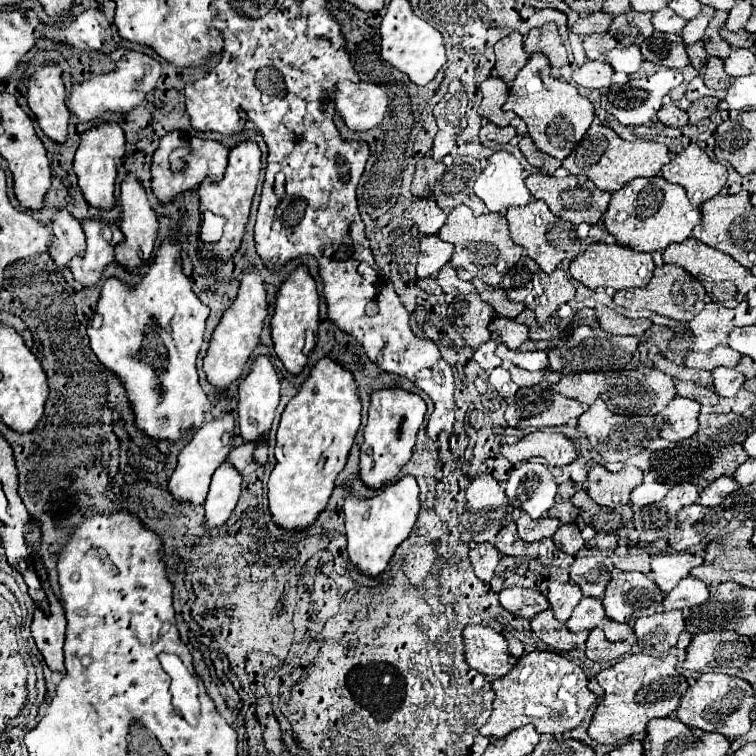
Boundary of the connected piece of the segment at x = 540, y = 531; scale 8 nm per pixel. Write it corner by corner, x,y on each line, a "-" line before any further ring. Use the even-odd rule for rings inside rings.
524,511
520,513
518,521
518,535
532,543
532,541
538,541
538,539
544,539
544,537
552,537
556,533
556,529
560,527
560,521
556,517
544,517
544,519
532,519
530,515
524,515

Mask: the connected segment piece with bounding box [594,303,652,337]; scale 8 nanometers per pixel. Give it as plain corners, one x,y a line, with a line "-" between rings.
600,303
594,309
598,313
600,327
604,331
614,333
614,335
636,335
636,337
642,337
642,333
648,327
652,327
650,319
628,319
628,317
616,313
614,309
610,309
606,305
600,305

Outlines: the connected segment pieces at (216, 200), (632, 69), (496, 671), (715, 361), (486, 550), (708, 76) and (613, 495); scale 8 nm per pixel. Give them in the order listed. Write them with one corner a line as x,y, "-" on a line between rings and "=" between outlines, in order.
248,139
248,141
238,143
234,149
230,149
228,167
220,181
212,183
212,179
204,179
204,183
200,183
200,189
198,189
200,211
212,211
216,215
224,215
224,219
226,219
222,239
218,243
214,243
214,247
210,251
206,251
204,247
198,247
202,255
212,257
212,253
214,253
222,259
230,259
234,255
234,251
240,247
240,241
244,235
244,225
248,221
248,213
250,213
252,197
254,197
254,189
258,183
258,175
260,175
260,149
256,145
256,141
=
628,45
628,47
616,47
608,53
606,61
614,67
614,71
624,71
624,73
636,73
642,63
644,63
644,57
642,57
642,51
638,45
=
468,625
464,629
466,661
470,667
490,679
500,679
512,671
516,659
508,651
508,641
494,629
482,625
=
718,345
708,353
690,353
684,359
686,367
694,367
694,369
716,369
720,365
724,367
736,367
738,361
742,359
742,355
738,355
736,351
732,351
728,345
=
474,543
470,549
470,561
476,571
476,577
488,583
500,561
500,551
492,543
=
708,57
704,83
710,89
728,89
732,85
732,77
724,71
724,61
718,57
=
592,465
588,473
588,493
598,505
622,507
630,503
634,487
642,483
642,471
638,467
624,467
618,473
608,471
604,465

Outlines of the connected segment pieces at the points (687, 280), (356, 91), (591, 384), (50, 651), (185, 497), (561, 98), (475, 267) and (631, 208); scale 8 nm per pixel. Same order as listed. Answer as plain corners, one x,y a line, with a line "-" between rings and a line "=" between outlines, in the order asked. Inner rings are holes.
662,265
654,269
654,275
648,283
648,287
634,287
634,289
624,289
624,291
616,291
614,295
614,303
626,309
650,309
658,315
664,317
672,317
676,321
690,321
692,317
696,317
702,307
704,307
704,287
698,279
692,279
692,275
688,275
688,271
684,271
682,267
676,265
=
340,81
336,109
352,131
366,131
382,123
388,111
388,95
376,83
=
654,369
648,375
640,371
606,371
606,373
576,373
576,375
564,375
552,389
560,395
580,399
586,405
592,405
596,399
602,399
606,407
612,413
620,415
658,415
664,411
664,407
670,403
670,399
676,397
676,385
674,377
664,375
662,371
=
50,595
50,611
42,611
36,607
34,619
32,619
32,637
38,645
38,651
44,655
44,661
48,663
50,669
54,671
64,671
64,635
66,635
66,617
64,609
60,607
58,599
=
230,413
216,417
208,423
204,423
194,437
188,441
188,445
180,451
178,455
178,467
170,477
170,493
180,499
180,501
190,501
194,505
204,503
206,493
208,493
208,485
210,485
210,477
212,471
216,471
216,467
228,457
230,449
232,449
232,435
234,435
234,417
=
540,53
530,55
526,67
520,69
516,79
510,83
508,109
526,121
534,145
556,159
564,159
572,153
594,119
594,103
582,97
574,85
552,77
552,67
=
458,205
448,213
448,221
438,231
438,237
442,241
450,241
456,247
450,265
456,269
462,281
472,281
478,277
488,285
498,285
506,275
506,271
512,265
516,265
524,253
524,249
510,239
510,231
504,215
496,215
496,213
474,215
474,211
466,205
=
662,175
636,177
628,181
622,189
612,193
610,205
604,213
604,225
620,245
648,253
666,249
668,243
680,243
688,239
698,221
700,209
688,201
686,191
680,185
672,185

